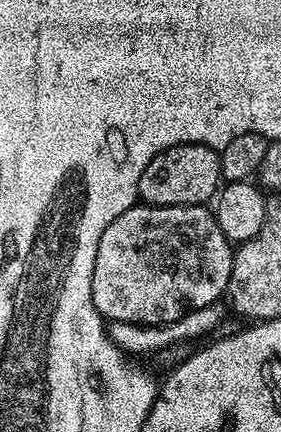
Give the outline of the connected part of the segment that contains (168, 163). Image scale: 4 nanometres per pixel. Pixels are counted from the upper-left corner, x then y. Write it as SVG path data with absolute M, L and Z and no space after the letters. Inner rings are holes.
M174 145L149 163L139 180L139 201L145 205L207 205L221 188L216 150L204 145Z

